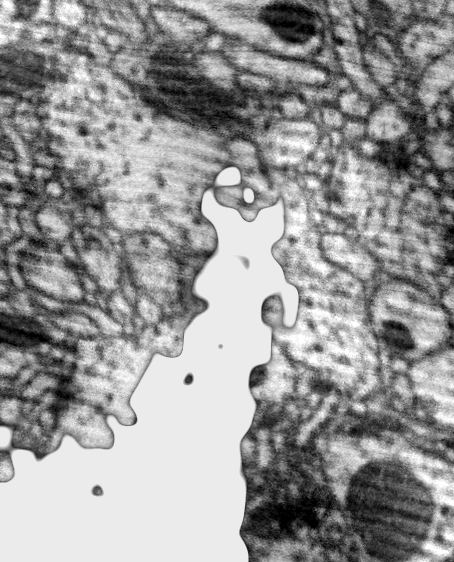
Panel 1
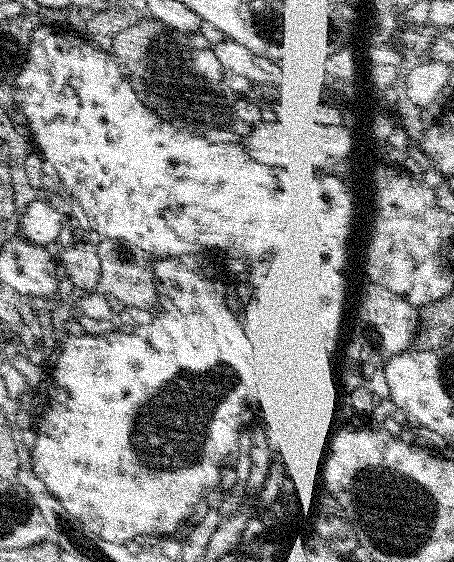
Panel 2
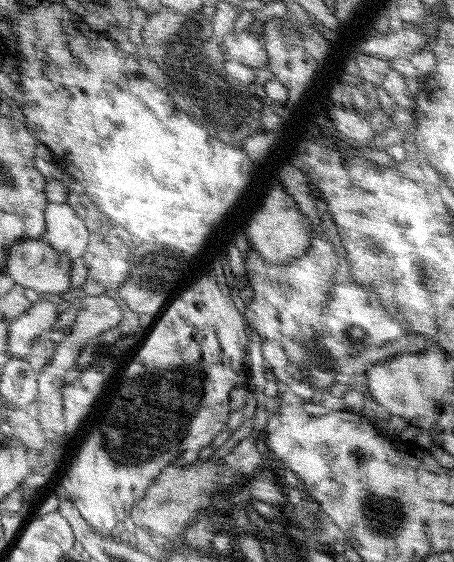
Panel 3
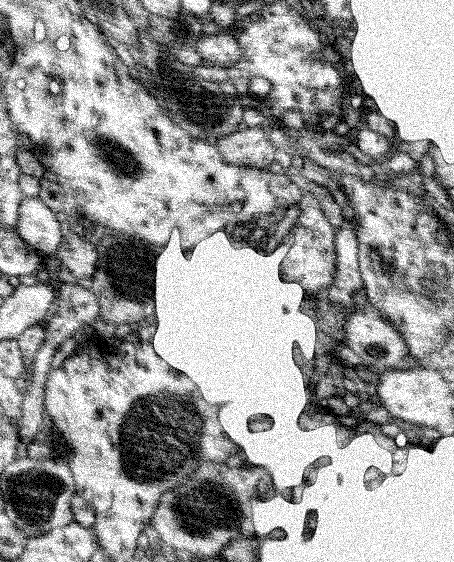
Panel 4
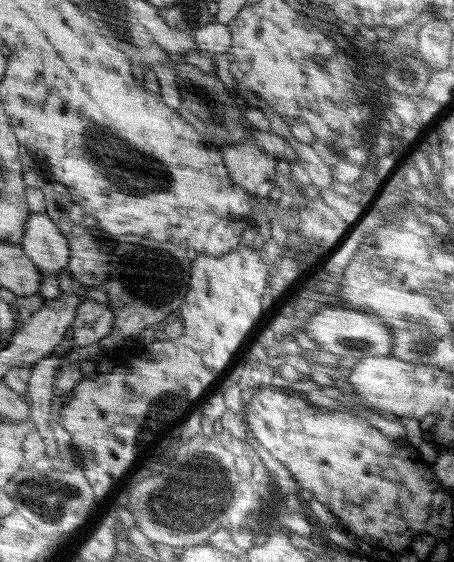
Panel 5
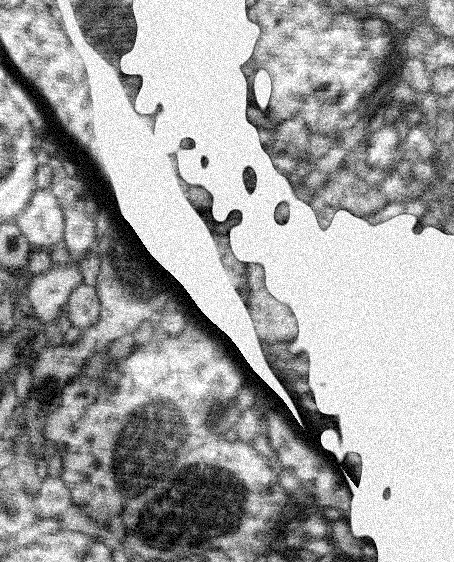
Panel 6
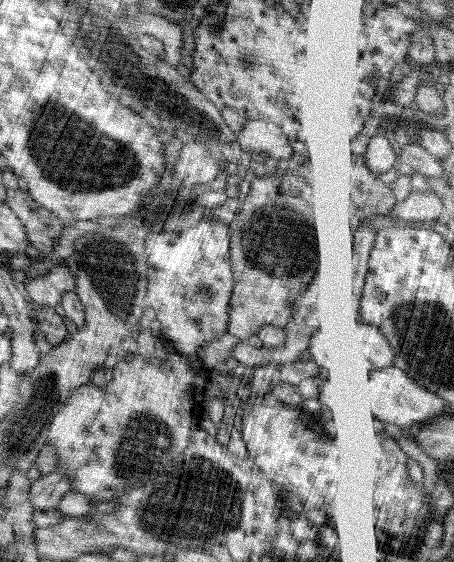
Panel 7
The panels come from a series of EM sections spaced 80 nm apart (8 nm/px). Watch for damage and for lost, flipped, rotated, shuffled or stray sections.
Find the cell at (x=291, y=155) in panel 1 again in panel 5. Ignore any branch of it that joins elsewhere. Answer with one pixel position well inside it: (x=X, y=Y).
(x=247, y=166)

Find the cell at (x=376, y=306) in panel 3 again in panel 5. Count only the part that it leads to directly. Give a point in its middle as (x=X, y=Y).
(x=352, y=334)

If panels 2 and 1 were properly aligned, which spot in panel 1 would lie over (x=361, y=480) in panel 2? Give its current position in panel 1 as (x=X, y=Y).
(x=364, y=485)

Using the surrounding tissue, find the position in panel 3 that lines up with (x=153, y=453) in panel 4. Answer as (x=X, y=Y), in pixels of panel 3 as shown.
(x=134, y=437)

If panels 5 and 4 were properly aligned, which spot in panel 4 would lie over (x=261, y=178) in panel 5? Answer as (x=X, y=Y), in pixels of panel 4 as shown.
(x=251, y=164)

